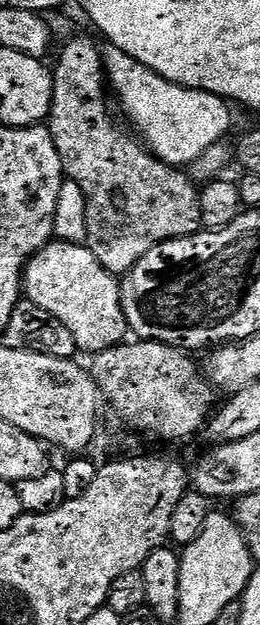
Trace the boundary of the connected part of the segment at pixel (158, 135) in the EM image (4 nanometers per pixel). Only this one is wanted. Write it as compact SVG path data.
M110 49L104 55L104 65L107 71L107 82L123 111L124 117L131 123L134 131L143 139L146 146L157 158L170 164L195 164L213 146L218 145L226 136L233 124L232 105L215 93L206 90L187 88L174 82L169 82L163 76L156 74L141 62L136 62L121 50Z

